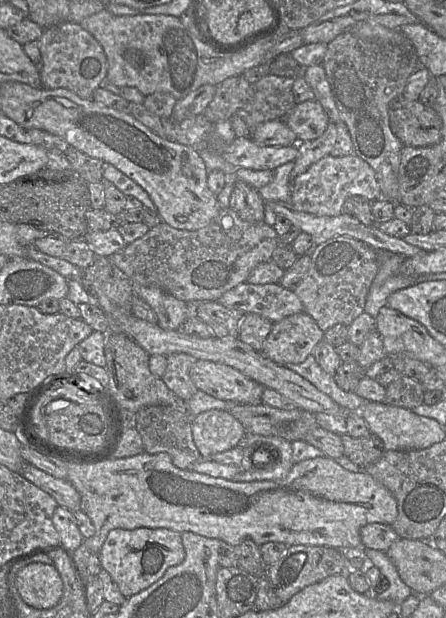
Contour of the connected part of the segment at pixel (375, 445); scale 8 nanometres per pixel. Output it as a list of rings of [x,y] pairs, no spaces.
[[[348,434],[341,436],[344,446],[344,457],[358,465],[361,470],[378,461],[385,448],[383,442],[375,435],[353,438]]]

